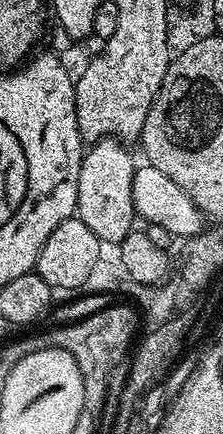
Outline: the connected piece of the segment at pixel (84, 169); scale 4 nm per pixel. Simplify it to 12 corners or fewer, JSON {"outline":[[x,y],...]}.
{"outline":[[117,139],[85,148],[76,218],[99,243],[135,230],[136,162]]}

